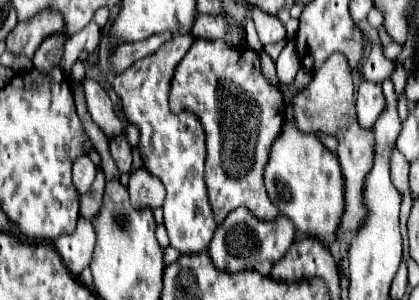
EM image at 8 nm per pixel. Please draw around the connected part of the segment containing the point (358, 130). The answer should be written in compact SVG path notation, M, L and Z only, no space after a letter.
M332 55L316 73L314 73L314 79L312 79L312 99L302 99L306 97L306 91L304 95L296 97L294 99L294 111L296 111L296 123L298 119L304 115L304 113L312 113L312 117L316 119L316 125L314 129L318 133L330 133L338 139L338 159L340 159L340 165L342 165L342 173L344 173L344 179L346 179L346 211L344 211L344 217L342 217L342 229L344 231L358 231L368 215L368 209L364 207L364 179L366 179L366 173L372 169L372 161L374 161L374 133L372 129L364 129L360 123L358 123L358 117L356 117L356 107L354 107L354 91L352 91L352 69L348 67L348 63L344 61L344 57L340 55Z

